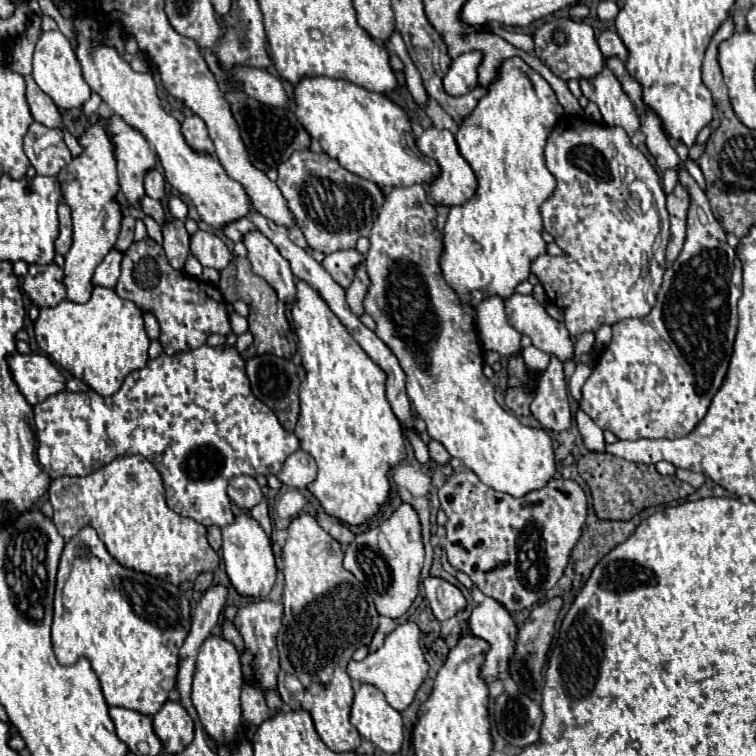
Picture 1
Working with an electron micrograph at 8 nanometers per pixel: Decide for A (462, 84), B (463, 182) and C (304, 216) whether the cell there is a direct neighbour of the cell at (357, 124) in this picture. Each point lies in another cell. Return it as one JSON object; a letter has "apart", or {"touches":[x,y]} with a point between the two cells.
{"A":"apart","B":{"touches":[429,158]},"C":{"touches":[353,172]}}

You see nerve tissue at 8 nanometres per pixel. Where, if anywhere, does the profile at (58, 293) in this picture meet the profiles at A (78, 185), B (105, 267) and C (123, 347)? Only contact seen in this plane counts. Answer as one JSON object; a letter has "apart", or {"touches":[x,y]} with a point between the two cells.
{"A":{"touches":[63,282]},"B":"apart","C":{"touches":[52,306]}}

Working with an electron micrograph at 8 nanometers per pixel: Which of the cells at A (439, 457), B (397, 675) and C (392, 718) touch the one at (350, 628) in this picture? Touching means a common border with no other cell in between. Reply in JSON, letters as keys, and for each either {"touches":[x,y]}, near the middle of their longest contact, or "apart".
{"A":"apart","B":{"touches":[348,674]},"C":{"touches":[349,713]}}

